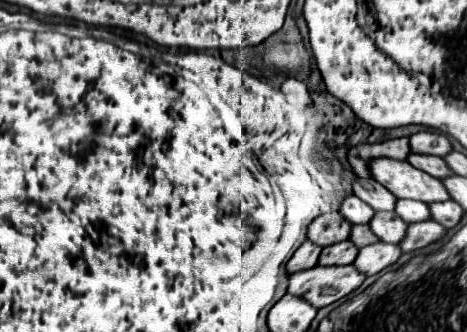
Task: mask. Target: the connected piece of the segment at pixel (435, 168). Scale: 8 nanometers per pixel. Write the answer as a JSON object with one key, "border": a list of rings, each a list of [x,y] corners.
{"border":[[[411,154],[409,156],[409,164],[425,170],[427,174],[435,176],[435,178],[443,178],[443,176],[451,176],[451,168],[447,168],[447,162],[441,160],[439,156],[425,156],[425,154]]]}

